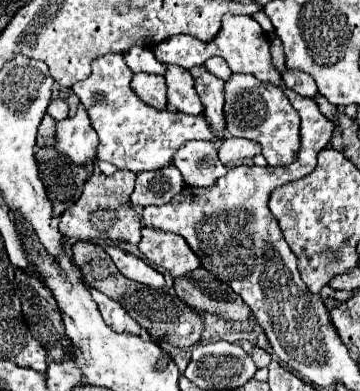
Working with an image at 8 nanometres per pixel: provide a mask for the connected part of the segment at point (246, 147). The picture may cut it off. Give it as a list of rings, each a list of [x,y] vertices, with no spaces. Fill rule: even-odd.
[[[228,137],[222,145],[220,145],[220,151],[218,151],[218,157],[224,165],[232,165],[232,163],[238,163],[240,159],[246,159],[246,157],[254,157],[260,153],[260,147],[258,143],[250,141],[250,139],[240,139],[240,137]]]

